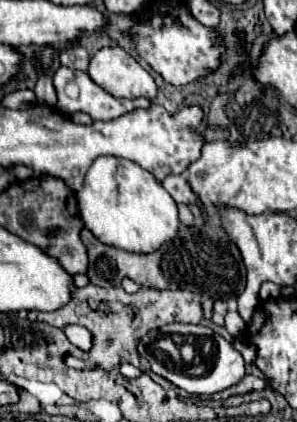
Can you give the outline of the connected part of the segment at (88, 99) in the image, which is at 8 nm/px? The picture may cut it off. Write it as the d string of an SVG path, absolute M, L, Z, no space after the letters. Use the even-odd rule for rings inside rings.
M60 66L54 74L54 88L58 94L58 102L56 108L60 112L66 114L74 114L74 112L86 112L92 116L92 120L112 120L124 112L130 112L134 108L150 108L150 100L138 98L138 100L118 100L112 94L108 94L106 90L102 90L98 84L94 84L90 80L90 76L86 72L80 70L70 70L66 66ZM68 82L74 82L80 90L80 96L76 100L68 98L64 88Z

